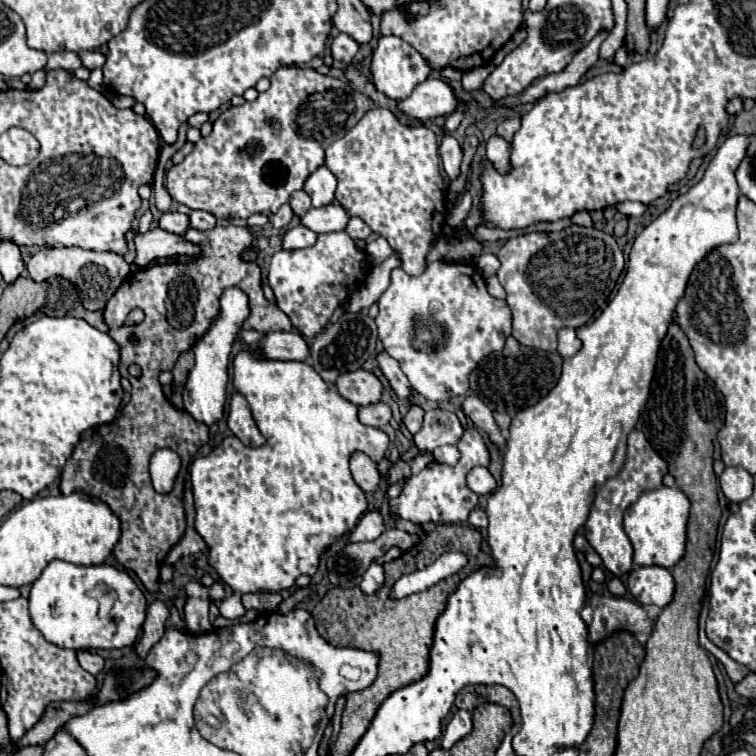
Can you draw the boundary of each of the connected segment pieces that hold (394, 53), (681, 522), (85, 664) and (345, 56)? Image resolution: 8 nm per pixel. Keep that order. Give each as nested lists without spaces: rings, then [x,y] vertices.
[[[395,35],[379,39],[379,45],[371,57],[371,75],[373,75],[375,87],[383,95],[387,95],[389,99],[395,99],[395,101],[407,99],[411,95],[411,91],[429,77],[429,73],[431,73],[429,65],[409,43],[405,43],[403,39],[395,37]]]
[[[659,487],[643,493],[633,505],[627,507],[623,529],[633,545],[635,565],[659,565],[671,569],[685,553],[685,529],[689,517],[689,499],[677,487]]]
[[[79,651],[77,657],[79,657],[81,667],[83,667],[85,671],[93,673],[93,675],[97,675],[97,673],[103,669],[103,665],[105,665],[105,659],[99,657],[97,653],[91,653],[91,651]]]
[[[339,33],[331,43],[331,55],[335,61],[341,61],[341,63],[349,63],[357,51],[359,51],[357,41],[353,41],[345,33]]]

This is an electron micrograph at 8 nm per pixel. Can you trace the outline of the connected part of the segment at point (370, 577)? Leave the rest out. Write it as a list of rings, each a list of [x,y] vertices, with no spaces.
[[[371,563],[369,565],[369,569],[365,571],[365,575],[363,575],[363,581],[361,581],[361,591],[365,593],[365,595],[371,595],[371,593],[375,593],[375,591],[379,591],[381,587],[383,587],[383,583],[385,583],[385,573],[383,573],[383,567],[379,565],[379,563]]]

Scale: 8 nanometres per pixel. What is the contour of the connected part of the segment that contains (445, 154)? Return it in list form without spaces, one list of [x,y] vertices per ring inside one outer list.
[[[445,135],[445,139],[439,145],[439,155],[443,159],[443,169],[445,169],[447,177],[449,177],[449,181],[455,181],[459,177],[459,173],[461,173],[459,165],[461,165],[461,157],[463,157],[457,139],[451,137],[451,135]]]

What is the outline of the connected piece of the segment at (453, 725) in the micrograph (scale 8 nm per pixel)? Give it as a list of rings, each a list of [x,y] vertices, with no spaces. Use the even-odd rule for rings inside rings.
[[[463,709],[457,711],[457,713],[453,715],[453,719],[449,721],[443,737],[441,737],[441,747],[443,747],[443,749],[451,749],[461,737],[469,735],[471,729],[473,729],[473,727],[471,727],[471,713],[469,713],[469,711],[463,711]]]

